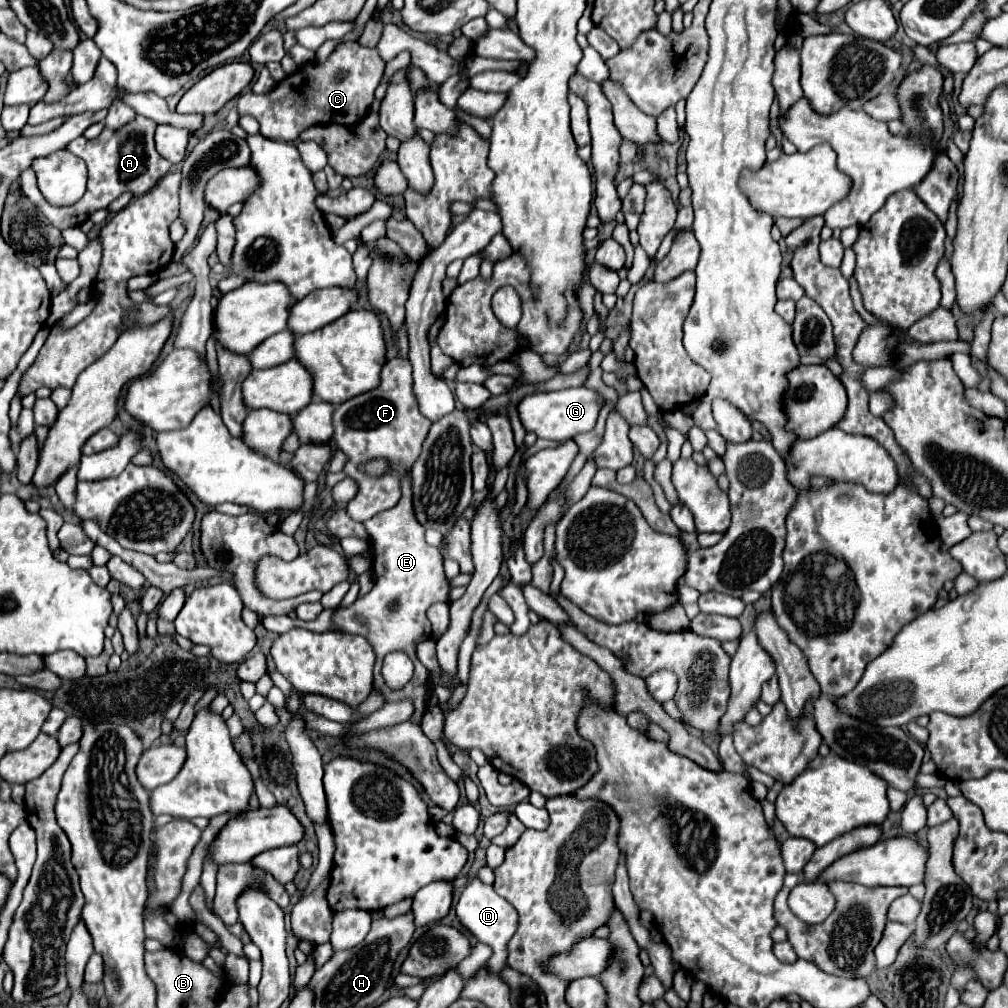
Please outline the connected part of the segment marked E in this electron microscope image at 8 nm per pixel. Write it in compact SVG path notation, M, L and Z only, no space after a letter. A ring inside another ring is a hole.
M411 470L403 474L401 478L403 496L399 504L391 510L383 510L375 514L371 520L365 520L363 526L371 538L371 550L373 550L373 574L377 574L377 582L373 590L361 598L357 598L351 606L339 606L333 612L333 626L335 628L351 628L351 634L359 634L369 640L373 646L377 660L375 660L375 672L373 672L373 690L381 692L385 696L385 702L399 702L399 700L411 700L415 706L413 716L409 718L415 724L421 724L423 714L427 710L425 696L431 690L429 684L429 670L419 662L417 658L417 644L429 638L429 626L431 626L425 612L427 608L437 600L451 600L451 584L443 574L443 556L439 548L433 548L425 542L425 528L417 522L413 512L413 492L411 492ZM393 650L407 650L411 654L411 660L415 664L415 674L411 678L411 684L405 686L403 692L391 692L385 688L385 682L381 678L381 662L385 654Z

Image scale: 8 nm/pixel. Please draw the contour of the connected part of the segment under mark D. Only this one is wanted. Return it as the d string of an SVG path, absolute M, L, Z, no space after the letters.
M479 878L471 880L459 902L457 902L457 916L461 920L461 924L483 944L487 944L491 950L493 950L493 956L489 960L489 966L491 970L499 970L499 966L505 966L507 964L507 944L511 940L511 936L517 932L517 926L519 926L519 914L515 912L515 908L503 900L501 896L495 894L493 886L487 886L483 884Z

